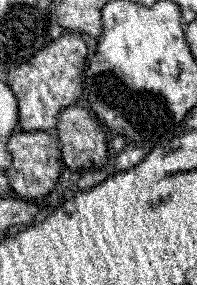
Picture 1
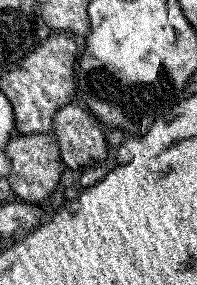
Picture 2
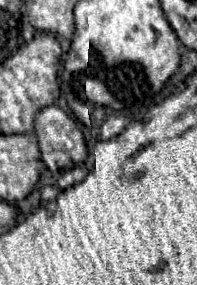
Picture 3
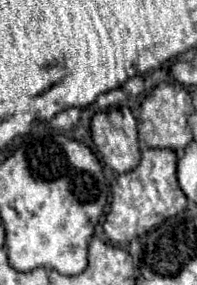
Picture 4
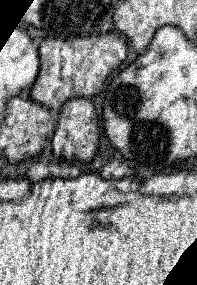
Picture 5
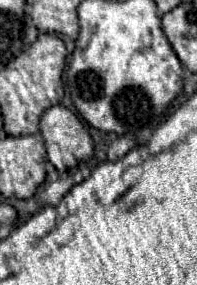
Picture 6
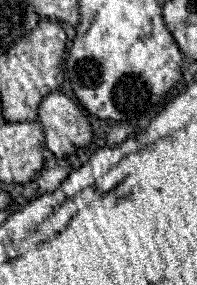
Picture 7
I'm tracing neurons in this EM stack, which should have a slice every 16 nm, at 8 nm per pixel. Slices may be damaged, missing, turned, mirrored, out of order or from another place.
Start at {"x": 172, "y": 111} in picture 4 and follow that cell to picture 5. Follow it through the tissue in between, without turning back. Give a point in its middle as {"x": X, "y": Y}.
{"x": 29, "y": 126}

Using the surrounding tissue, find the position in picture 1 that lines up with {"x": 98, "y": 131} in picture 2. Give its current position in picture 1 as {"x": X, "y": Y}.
{"x": 101, "y": 134}

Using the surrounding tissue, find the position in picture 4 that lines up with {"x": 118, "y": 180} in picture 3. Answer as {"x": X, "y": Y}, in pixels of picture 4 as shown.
{"x": 68, "y": 64}

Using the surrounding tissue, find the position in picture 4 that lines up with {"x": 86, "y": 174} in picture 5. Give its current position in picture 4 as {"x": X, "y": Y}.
{"x": 90, "y": 103}

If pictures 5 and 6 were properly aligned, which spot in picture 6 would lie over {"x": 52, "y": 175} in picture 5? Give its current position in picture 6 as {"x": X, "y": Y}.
{"x": 68, "y": 188}

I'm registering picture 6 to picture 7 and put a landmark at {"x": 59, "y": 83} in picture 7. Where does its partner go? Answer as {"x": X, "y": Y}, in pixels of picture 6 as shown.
{"x": 60, "y": 96}

